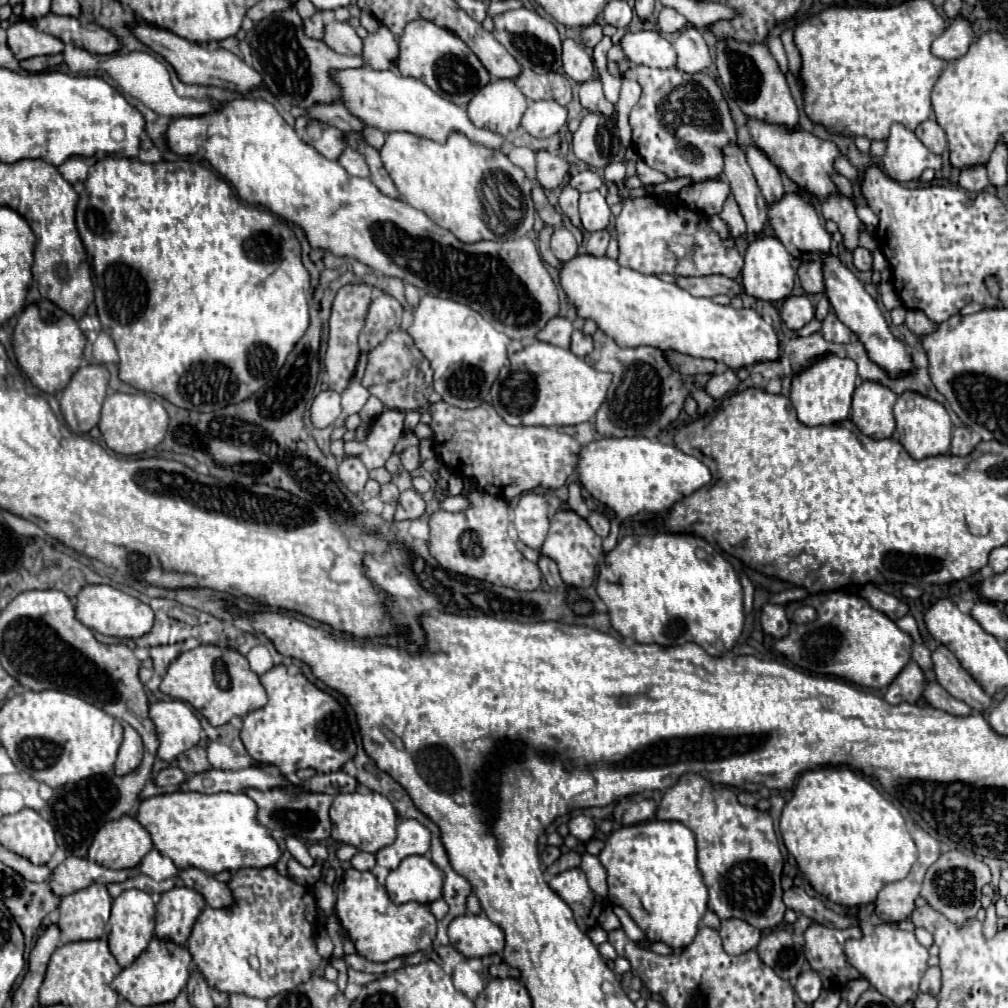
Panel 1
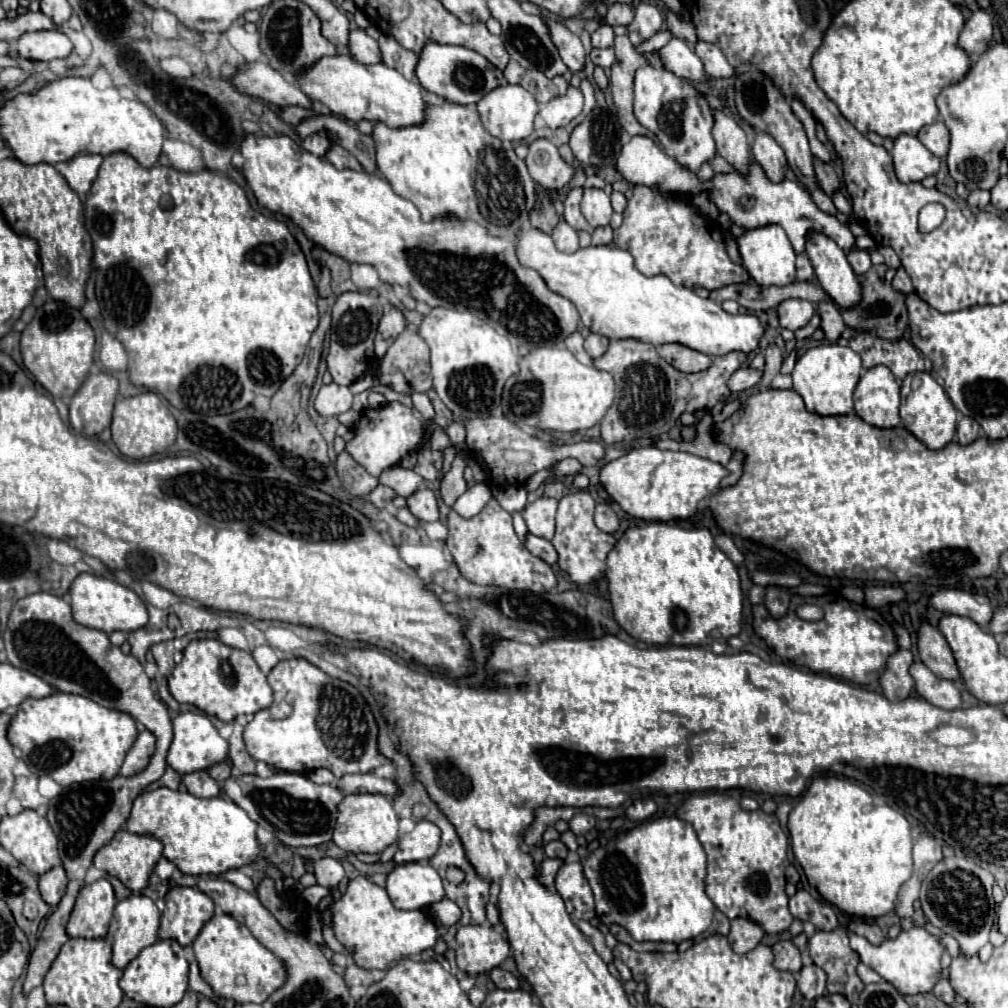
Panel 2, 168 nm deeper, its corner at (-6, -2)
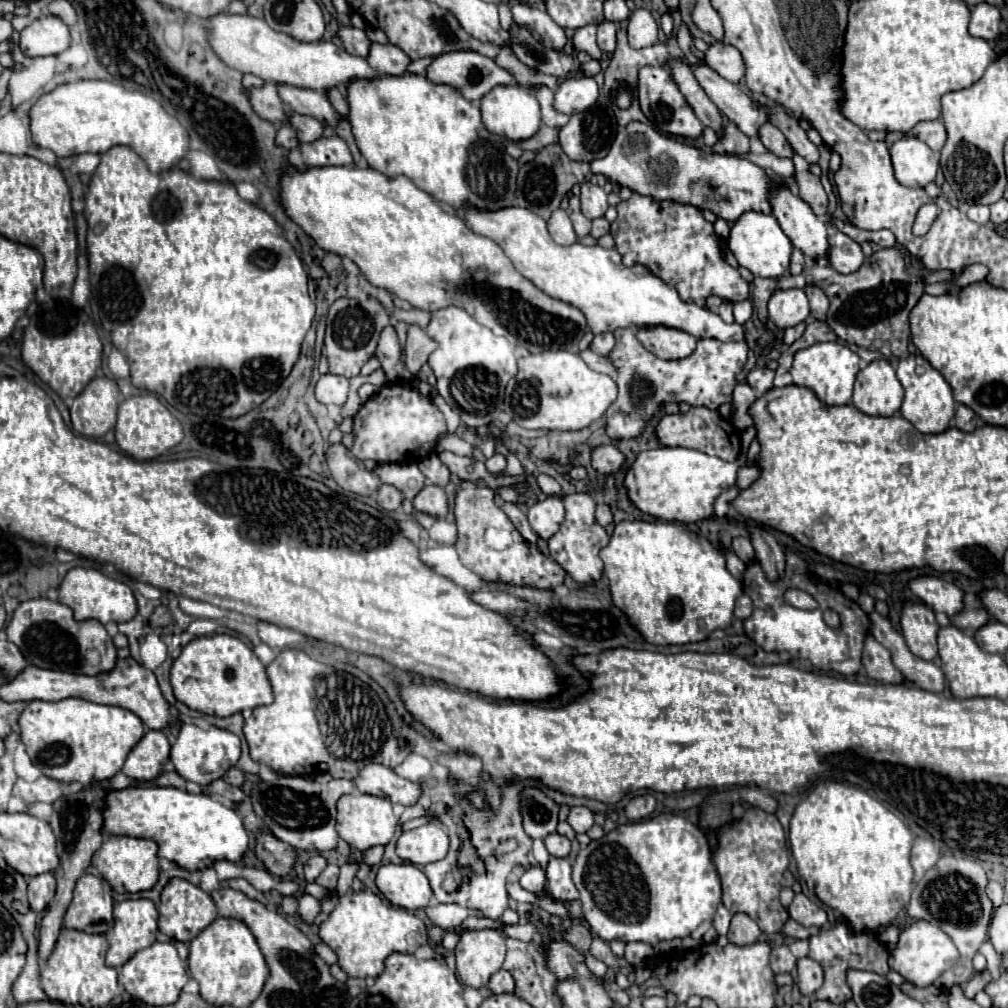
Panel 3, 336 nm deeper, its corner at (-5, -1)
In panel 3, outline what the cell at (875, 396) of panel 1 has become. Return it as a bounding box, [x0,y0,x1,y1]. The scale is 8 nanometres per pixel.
[853,360,903,416]

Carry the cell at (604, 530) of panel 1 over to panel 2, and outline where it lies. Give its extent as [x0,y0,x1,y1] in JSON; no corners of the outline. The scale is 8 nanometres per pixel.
[594,503,620,533]

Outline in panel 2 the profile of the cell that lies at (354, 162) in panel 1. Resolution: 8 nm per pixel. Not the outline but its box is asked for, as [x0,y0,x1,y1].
[324,145,362,171]

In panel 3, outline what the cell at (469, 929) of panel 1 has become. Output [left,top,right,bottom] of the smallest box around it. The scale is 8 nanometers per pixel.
[455,930,505,988]

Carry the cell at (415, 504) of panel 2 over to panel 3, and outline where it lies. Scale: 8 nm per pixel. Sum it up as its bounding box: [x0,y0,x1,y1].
[413,486,449,518]

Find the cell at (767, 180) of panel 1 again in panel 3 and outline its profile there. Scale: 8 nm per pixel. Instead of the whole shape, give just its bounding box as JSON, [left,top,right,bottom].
[761,122,793,158]

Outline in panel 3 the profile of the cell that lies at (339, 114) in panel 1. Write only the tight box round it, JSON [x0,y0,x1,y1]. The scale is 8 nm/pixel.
[247,82,287,124]

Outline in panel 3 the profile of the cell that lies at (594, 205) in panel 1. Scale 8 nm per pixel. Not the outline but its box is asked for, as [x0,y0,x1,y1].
[581,182,609,220]

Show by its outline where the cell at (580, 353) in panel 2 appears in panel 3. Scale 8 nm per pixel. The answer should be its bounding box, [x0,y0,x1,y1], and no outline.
[579,350,617,378]

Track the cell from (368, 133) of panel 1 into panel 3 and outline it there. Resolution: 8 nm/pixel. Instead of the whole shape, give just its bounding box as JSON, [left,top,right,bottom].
[327,86,347,116]

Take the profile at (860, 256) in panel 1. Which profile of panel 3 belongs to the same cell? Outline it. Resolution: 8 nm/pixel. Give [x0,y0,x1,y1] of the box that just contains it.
[827,232,863,274]

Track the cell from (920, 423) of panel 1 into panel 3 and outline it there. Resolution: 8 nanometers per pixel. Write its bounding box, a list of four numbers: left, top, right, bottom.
[897,354,955,434]

